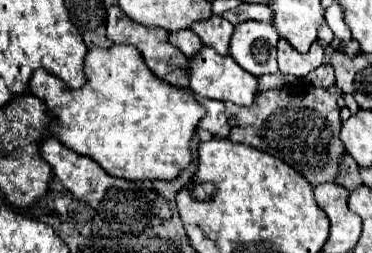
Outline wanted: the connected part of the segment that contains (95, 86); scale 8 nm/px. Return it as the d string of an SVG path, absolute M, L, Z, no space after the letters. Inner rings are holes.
M113 45L109 49L99 49L99 47L93 47L89 49L87 57L85 57L85 75L87 75L87 83L79 89L71 89L67 87L59 77L39 69L31 75L31 81L29 81L29 93L39 97L51 115L57 117L57 125L53 125L53 135L63 143L67 145L69 149L73 149L75 153L79 155L87 155L87 157L93 157L95 163L99 163L109 175L113 177L123 177L123 179L131 179L131 181L145 181L145 179L165 179L165 181L173 181L179 177L179 173L183 169L187 169L191 165L191 139L195 135L195 129L199 125L199 121L203 119L203 105L199 105L195 101L195 93L191 89L175 89L173 85L167 85L165 81L159 81L159 77L155 77L155 73L151 73L151 69L147 69L147 63L139 57L139 51L131 45Z

